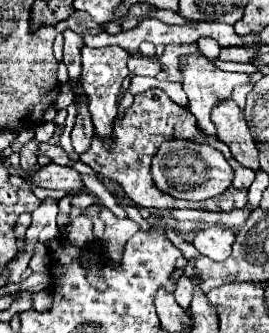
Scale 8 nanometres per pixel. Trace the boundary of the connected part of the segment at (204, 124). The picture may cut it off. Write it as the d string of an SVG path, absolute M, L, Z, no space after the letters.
M202 53L196 55L184 55L182 57L182 69L184 69L184 81L182 87L188 95L188 109L190 113L196 117L198 121L198 129L206 135L216 135L216 127L210 119L210 111L214 109L214 105L230 99L230 93L236 85L242 83L252 83L252 75L250 73L230 73L230 71L222 71L218 69L212 61L208 61Z

